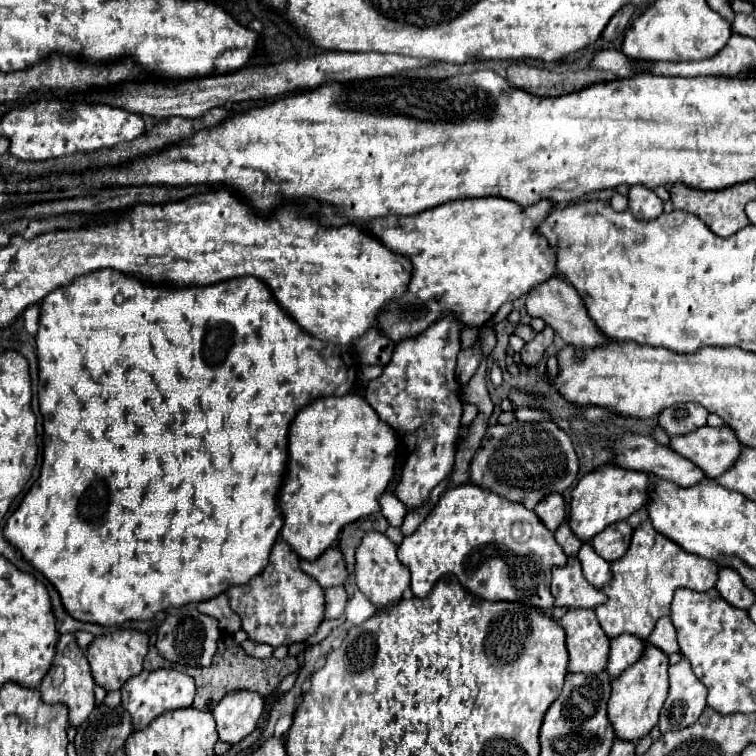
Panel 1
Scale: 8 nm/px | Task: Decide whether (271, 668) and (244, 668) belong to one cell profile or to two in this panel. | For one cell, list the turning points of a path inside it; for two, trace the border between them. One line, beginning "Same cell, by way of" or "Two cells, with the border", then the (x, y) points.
Same cell, by way of (257, 668)

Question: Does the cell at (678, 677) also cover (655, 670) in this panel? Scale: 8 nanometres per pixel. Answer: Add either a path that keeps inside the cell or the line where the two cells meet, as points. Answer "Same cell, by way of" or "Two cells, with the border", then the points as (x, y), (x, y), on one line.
Two cells, with the border (658, 725), (658, 719), (661, 708), (663, 707), (663, 704), (665, 703), (665, 700), (668, 696), (668, 669), (670, 666)

